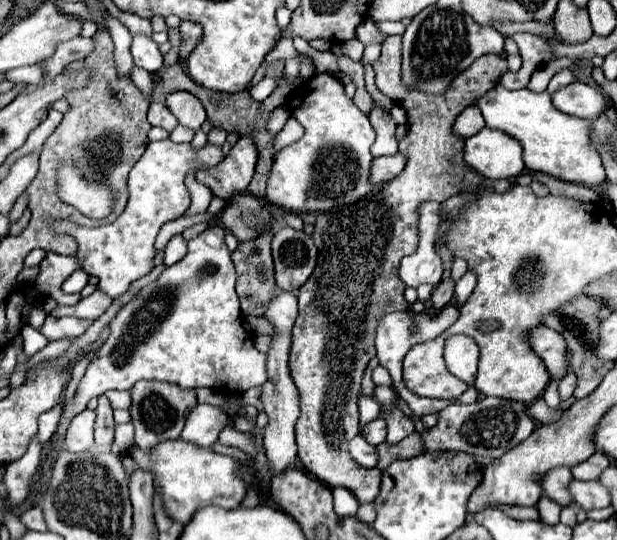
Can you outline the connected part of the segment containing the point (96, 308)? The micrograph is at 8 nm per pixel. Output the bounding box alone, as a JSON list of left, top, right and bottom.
[51,289,111,321]

